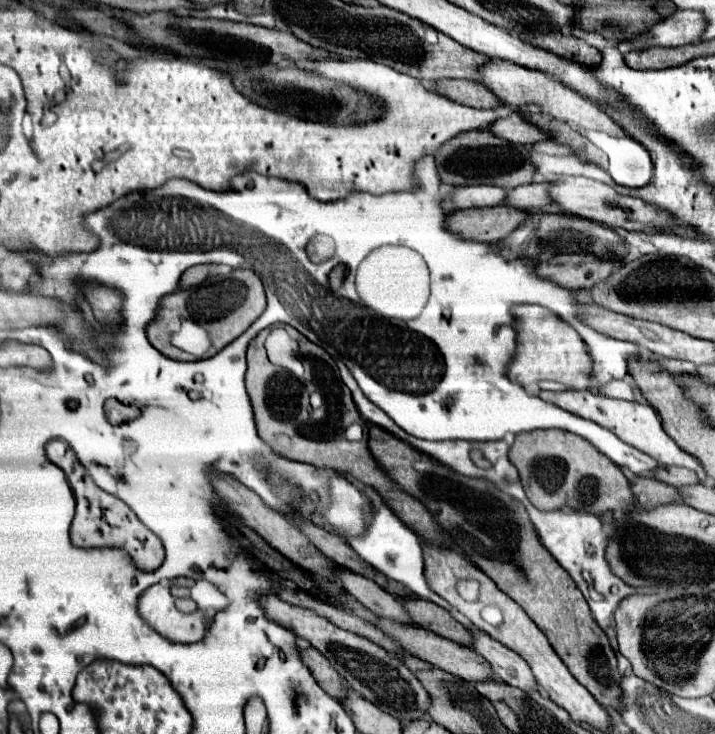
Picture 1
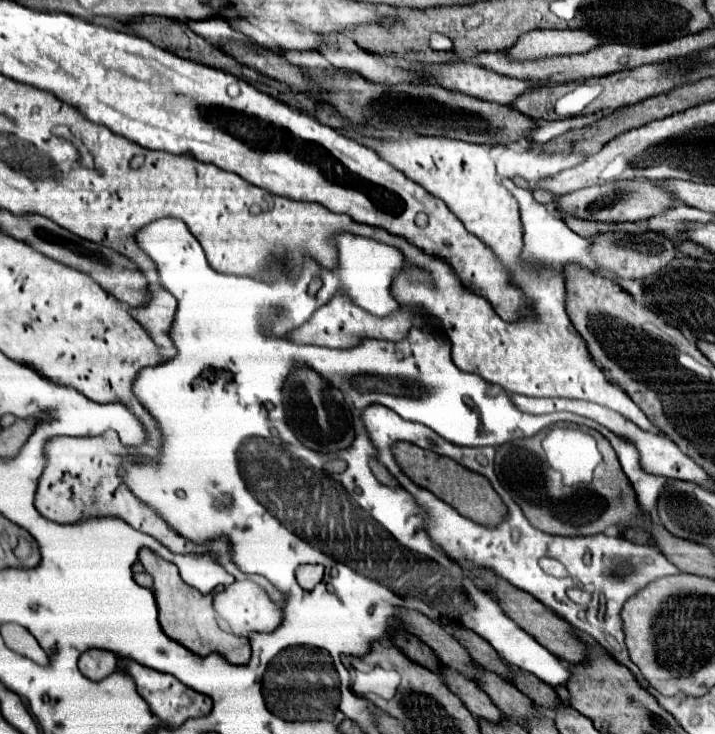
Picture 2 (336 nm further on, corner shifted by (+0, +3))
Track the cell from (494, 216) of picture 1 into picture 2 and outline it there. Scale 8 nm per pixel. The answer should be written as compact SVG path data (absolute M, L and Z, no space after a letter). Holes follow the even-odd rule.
M635 179L635 181L609 181L603 185L593 185L587 189L579 189L555 199L555 209L565 215L575 215L587 221L601 221L601 223L623 223L623 221L639 221L649 219L653 215L663 213L673 201L673 195L667 195L655 181Z

